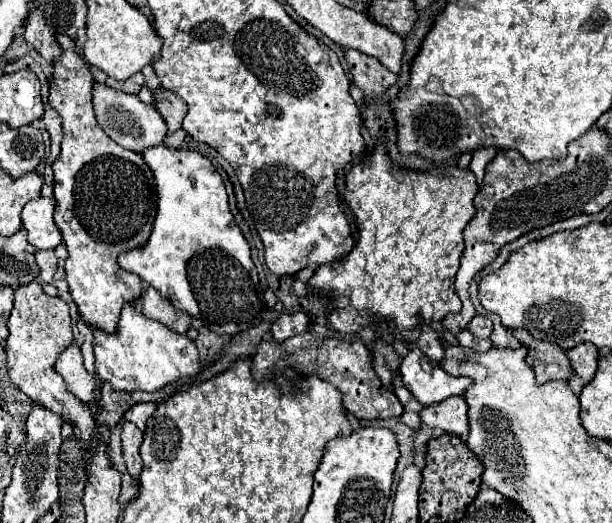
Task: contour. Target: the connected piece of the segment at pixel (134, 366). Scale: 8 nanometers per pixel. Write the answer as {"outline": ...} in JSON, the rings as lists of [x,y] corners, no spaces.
{"outline":[[[134,305],[122,309],[116,335],[106,335],[94,329],[94,355],[96,373],[102,381],[108,381],[114,391],[154,393],[180,379],[194,379],[202,371],[198,349],[186,335],[178,335],[162,323],[146,319]]]}

